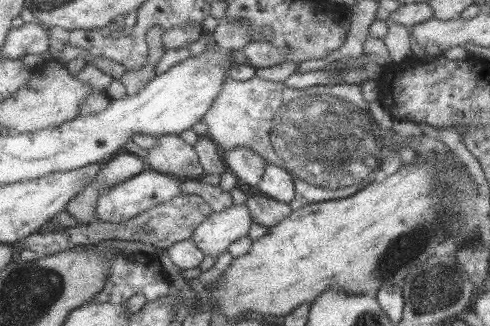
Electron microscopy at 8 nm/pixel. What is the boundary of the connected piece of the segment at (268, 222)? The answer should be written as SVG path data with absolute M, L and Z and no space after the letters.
M260 193L248 197L244 205L248 209L250 220L267 229L279 224L291 213L288 203L276 201Z

